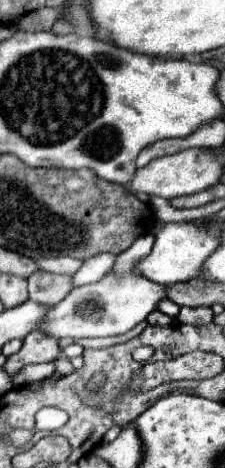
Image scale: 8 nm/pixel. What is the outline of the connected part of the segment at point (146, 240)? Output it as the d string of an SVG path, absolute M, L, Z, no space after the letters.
M146 234L136 243L118 255L114 269L92 285L74 287L66 299L62 299L58 305L54 305L48 313L48 319L40 327L46 335L54 335L56 339L62 337L108 337L108 335L120 335L144 321L152 311L156 311L158 303L166 299L166 285L148 281L144 277L132 275L134 264L138 259L144 258L152 250L155 237Z

